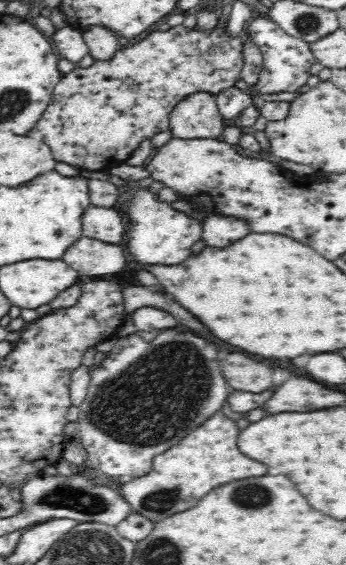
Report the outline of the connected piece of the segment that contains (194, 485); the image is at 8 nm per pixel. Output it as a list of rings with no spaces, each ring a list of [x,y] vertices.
[[[219,411],[185,439],[181,439],[181,443],[157,455],[153,461],[153,469],[147,475],[117,487],[118,491],[125,497],[125,502],[131,506],[133,512],[145,515],[145,518],[157,523],[175,513],[195,507],[197,501],[215,487],[237,479],[267,475],[267,467],[263,463],[241,455],[241,451],[237,449],[237,435],[239,429],[235,421]]]

